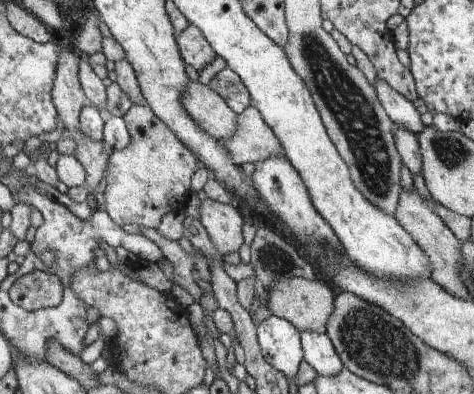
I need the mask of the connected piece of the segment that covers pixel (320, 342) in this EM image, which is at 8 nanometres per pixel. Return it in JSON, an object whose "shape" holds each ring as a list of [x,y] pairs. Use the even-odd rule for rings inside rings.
{"shape":[[[302,333],[305,359],[310,363],[314,375],[331,377],[345,368],[336,347],[326,334]]]}

